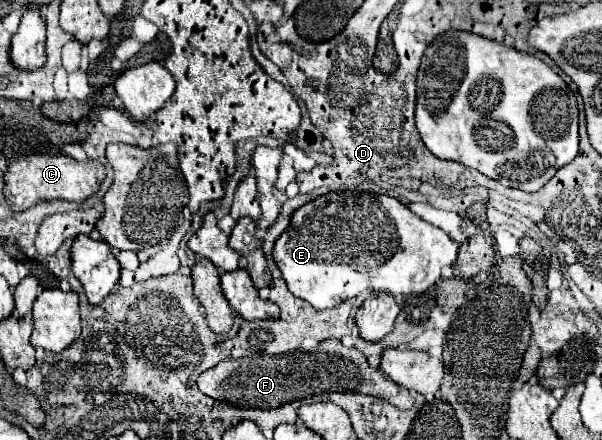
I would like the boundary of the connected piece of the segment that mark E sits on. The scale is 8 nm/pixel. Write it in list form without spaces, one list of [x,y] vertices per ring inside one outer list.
[[[331,192],[291,216],[291,226],[275,242],[273,258],[291,292],[323,310],[367,288],[393,296],[425,292],[439,280],[441,268],[455,262],[457,250],[459,246],[441,228],[415,216],[397,198],[371,192]]]

